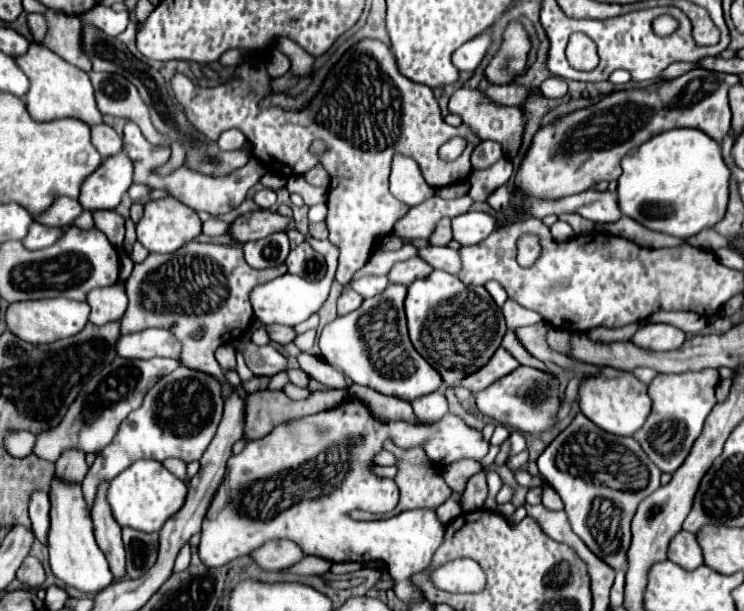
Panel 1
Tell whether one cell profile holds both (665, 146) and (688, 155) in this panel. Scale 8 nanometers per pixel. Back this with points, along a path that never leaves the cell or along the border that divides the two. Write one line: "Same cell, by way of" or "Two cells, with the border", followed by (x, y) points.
Same cell, by way of (676, 148)

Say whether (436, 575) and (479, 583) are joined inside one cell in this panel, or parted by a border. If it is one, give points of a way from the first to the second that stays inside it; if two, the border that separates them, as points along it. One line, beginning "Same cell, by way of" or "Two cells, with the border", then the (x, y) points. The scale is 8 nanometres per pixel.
Same cell, by way of (458, 577)

